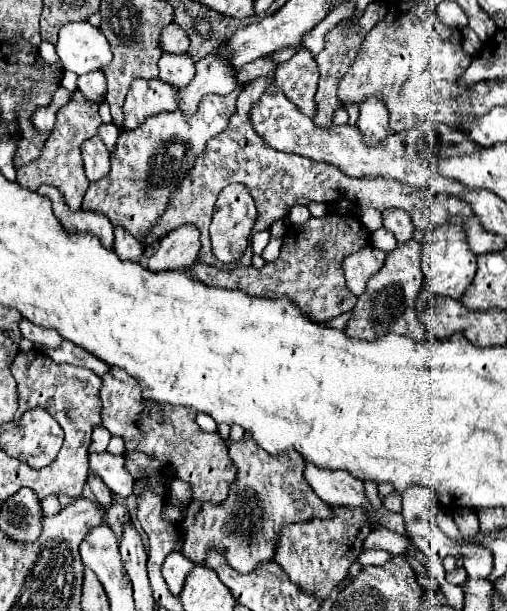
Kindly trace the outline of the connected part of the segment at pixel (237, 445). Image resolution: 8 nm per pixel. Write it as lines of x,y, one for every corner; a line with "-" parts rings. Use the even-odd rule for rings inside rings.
243,435
241,441
229,441
229,457
235,459
239,469
237,481
231,485
229,497
223,505
199,503
195,515
185,517
183,531
183,555
193,563
203,565
207,549
217,549
229,561
229,565
239,573
253,571
259,563
273,559
275,543
279,531
285,523
307,521
315,517
329,517
331,507
323,503
303,479
303,457
287,455
267,455
251,435

